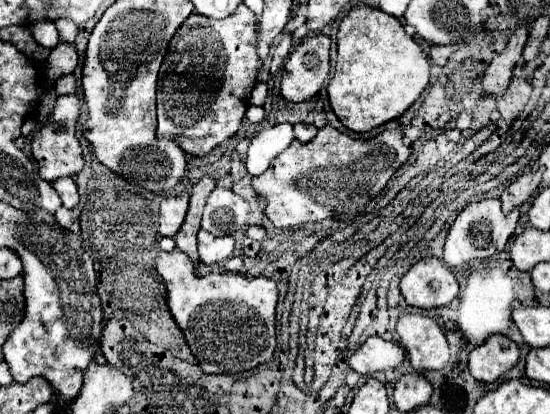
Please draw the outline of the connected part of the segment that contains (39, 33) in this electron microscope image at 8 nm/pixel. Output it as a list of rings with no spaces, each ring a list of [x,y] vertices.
[[[42,21],[42,23],[36,23],[32,27],[32,35],[34,39],[42,45],[42,47],[50,47],[54,49],[58,45],[58,31],[54,27],[52,21]]]

